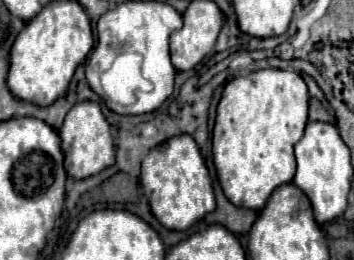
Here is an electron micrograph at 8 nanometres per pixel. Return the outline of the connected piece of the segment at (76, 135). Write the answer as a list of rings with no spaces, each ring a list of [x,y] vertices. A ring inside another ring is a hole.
[[[78,102],[70,108],[70,112],[64,118],[64,126],[60,128],[60,140],[64,150],[64,164],[68,170],[68,176],[82,180],[88,176],[96,176],[104,168],[114,164],[114,140],[110,132],[110,124],[106,122],[104,114],[100,112],[98,102]]]

